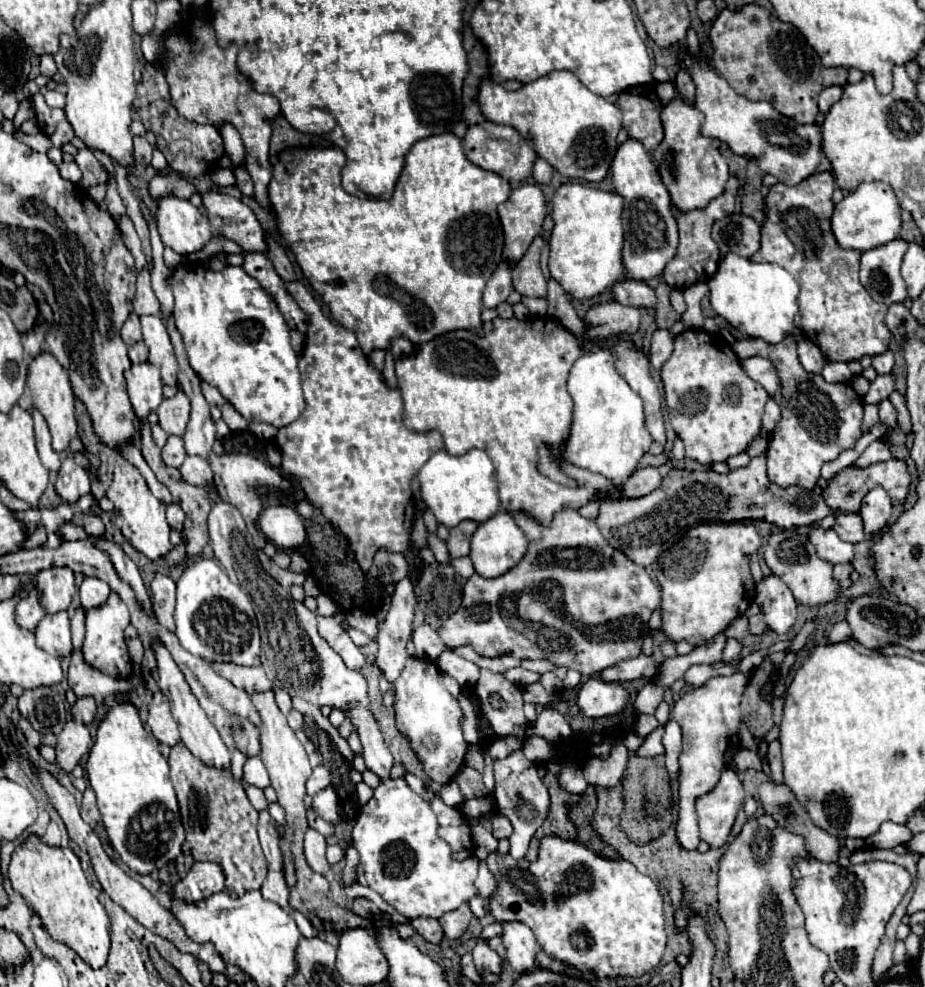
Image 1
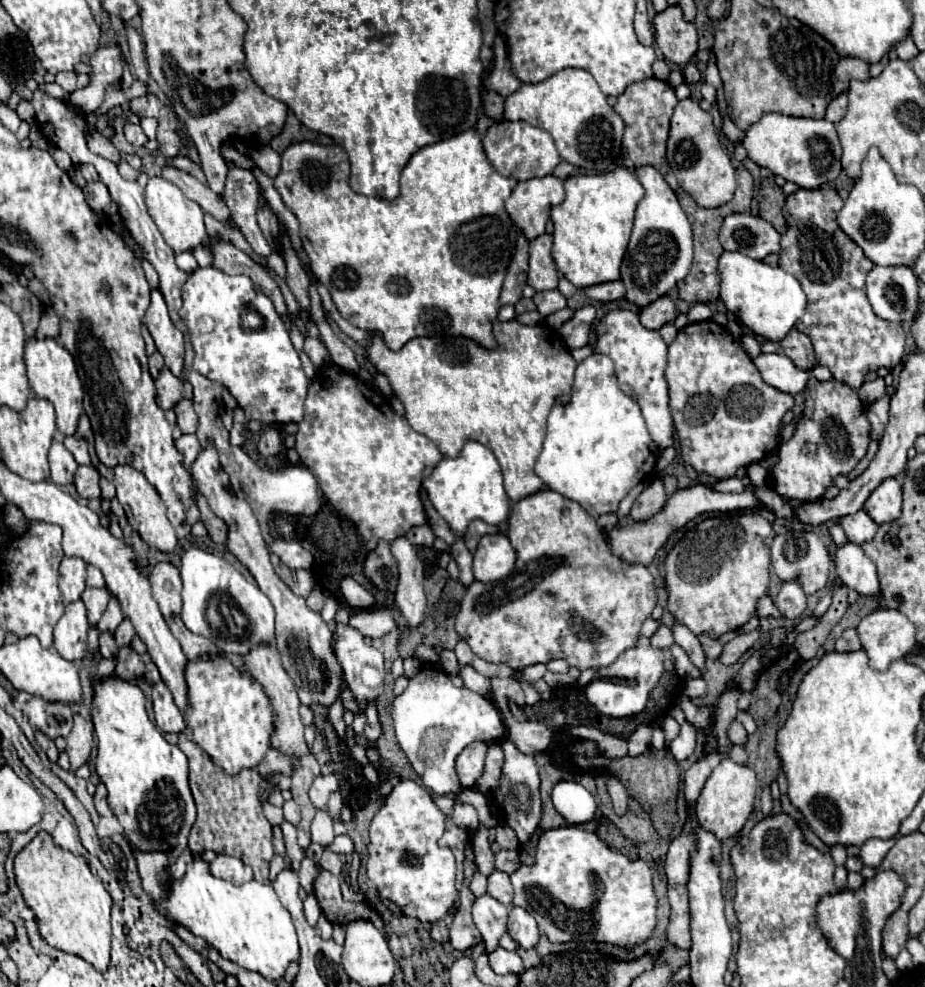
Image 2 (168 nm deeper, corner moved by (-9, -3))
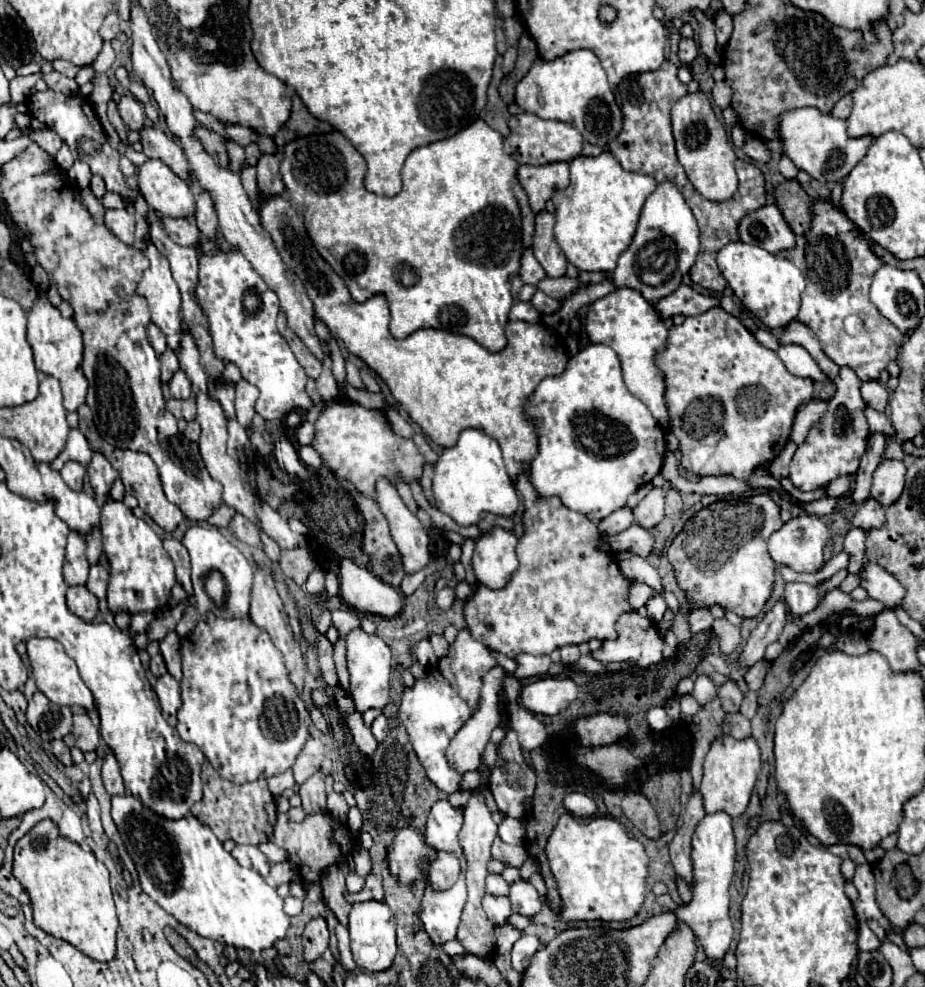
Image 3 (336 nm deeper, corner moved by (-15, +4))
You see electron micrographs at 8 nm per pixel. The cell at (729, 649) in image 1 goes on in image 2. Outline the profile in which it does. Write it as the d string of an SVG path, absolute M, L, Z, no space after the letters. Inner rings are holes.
M756 629L756 631L752 631L752 633L738 635L736 639L728 641L728 643L724 645L724 651L722 651L722 655L720 655L720 661L722 661L724 665L734 665L758 639L760 639L760 629Z

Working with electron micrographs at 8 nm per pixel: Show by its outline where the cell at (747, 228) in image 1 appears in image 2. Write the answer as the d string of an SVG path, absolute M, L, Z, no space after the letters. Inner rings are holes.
M732 213L724 219L718 239L726 251L740 251L752 259L780 251L780 233L756 215Z

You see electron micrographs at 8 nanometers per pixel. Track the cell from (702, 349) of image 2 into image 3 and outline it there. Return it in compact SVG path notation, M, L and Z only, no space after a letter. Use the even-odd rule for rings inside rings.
M716 306L698 316L688 316L680 326L668 330L666 348L654 358L664 378L664 398L668 406L670 432L680 440L682 468L698 476L734 476L744 480L754 468L770 464L786 446L796 410L814 396L810 378L794 376L786 370L774 350L758 344L744 324Z

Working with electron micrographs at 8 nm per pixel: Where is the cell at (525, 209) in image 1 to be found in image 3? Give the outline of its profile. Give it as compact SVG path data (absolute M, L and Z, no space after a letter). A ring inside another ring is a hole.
M550 162L544 166L520 166L518 180L530 198L532 210L538 214L550 200L554 188L568 186L568 162Z

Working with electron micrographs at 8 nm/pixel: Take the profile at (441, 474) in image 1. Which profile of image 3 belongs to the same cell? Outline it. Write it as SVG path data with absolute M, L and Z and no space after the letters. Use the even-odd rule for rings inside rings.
M476 428L464 430L458 442L442 452L436 462L432 494L436 498L436 508L460 526L476 524L480 512L512 516L518 508L518 496L512 478L504 468L498 442Z

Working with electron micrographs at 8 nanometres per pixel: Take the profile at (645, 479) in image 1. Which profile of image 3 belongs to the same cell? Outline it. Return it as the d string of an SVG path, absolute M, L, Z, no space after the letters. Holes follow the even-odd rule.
M652 488L646 498L636 506L634 522L638 526L644 526L646 530L654 528L664 518L664 490Z

